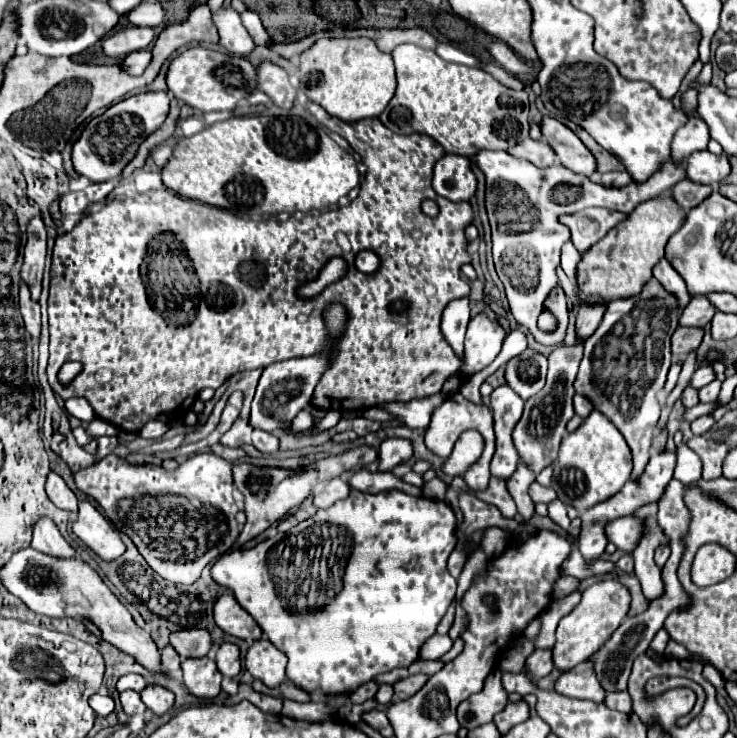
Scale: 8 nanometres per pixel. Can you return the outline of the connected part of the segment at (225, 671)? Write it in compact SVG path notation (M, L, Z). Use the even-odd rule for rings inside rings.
M222 643L216 653L216 665L224 677L236 677L240 673L240 649L236 643Z

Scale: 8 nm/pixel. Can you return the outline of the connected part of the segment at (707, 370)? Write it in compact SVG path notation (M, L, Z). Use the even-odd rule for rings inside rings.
M704 365L704 367L698 367L698 371L694 373L690 385L696 387L696 389L702 389L704 385L712 383L716 379L716 373L714 373L714 367L712 365Z

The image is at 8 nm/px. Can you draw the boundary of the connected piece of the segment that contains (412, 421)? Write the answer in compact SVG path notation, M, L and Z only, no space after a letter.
M443 392L424 397L420 399L412 399L406 403L386 403L382 405L386 411L394 413L394 416L400 421L404 421L408 427L418 427L418 429L426 429L430 425L430 417L432 411L440 406L446 398Z

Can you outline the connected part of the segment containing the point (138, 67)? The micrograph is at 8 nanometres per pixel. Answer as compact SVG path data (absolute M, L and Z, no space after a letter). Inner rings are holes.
M136 51L136 53L130 53L128 57L122 59L120 69L128 75L140 75L148 67L150 59L152 59L150 51Z

